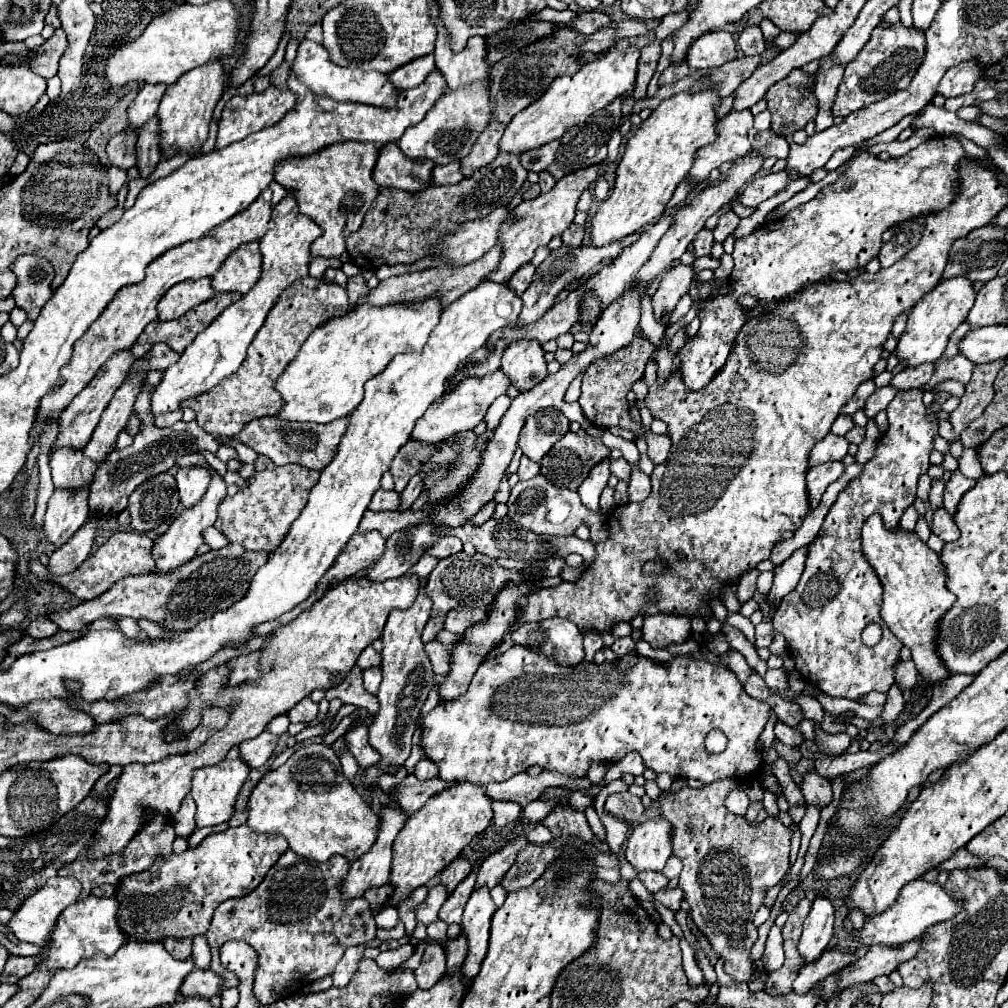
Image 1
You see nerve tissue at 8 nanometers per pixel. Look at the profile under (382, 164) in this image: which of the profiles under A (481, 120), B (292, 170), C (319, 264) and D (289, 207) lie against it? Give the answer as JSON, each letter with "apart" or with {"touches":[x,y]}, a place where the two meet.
{"A":{"touches":[414,158]},"B":{"touches":[373,169]},"C":"apart","D":"apart"}

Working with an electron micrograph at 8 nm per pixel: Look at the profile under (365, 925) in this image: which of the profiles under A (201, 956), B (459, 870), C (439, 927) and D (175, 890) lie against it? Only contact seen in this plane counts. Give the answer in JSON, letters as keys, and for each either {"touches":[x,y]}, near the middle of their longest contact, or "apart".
{"A":{"touches":[209,950]},"B":"apart","C":"apart","D":{"touches":[246,894]}}

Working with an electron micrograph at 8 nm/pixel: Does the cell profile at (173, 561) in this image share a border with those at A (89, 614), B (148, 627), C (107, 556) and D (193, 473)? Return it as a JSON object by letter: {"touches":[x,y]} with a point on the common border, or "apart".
{"A":{"touches":[174,568]},"B":"apart","C":{"touches":[151,556]},"D":{"touches":[202,496]}}

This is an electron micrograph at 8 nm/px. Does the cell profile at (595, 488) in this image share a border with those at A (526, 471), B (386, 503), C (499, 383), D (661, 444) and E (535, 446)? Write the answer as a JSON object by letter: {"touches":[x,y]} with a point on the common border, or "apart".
{"A":"apart","B":"apart","C":"apart","D":"apart","E":"apart"}

